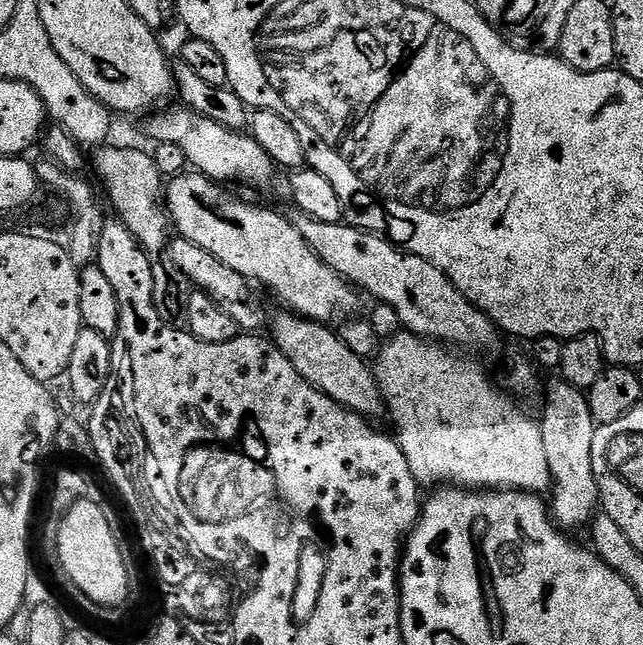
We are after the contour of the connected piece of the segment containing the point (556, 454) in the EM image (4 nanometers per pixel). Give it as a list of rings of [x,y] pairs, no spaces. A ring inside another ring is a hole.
[[[556,378],[544,396],[544,413],[538,416],[538,423],[542,430],[542,447],[546,450],[550,464],[551,483],[554,485],[551,489],[550,515],[561,529],[587,529],[600,504],[598,482],[594,478],[594,462],[590,458],[598,426],[590,414],[587,395],[564,379]]]

